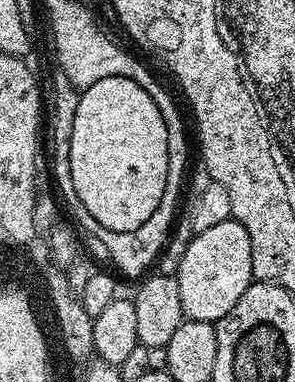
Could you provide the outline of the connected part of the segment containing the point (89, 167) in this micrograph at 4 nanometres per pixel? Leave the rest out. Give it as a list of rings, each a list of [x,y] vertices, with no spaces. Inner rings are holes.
[[[122,74],[105,76],[105,80],[97,80],[97,84],[80,93],[69,137],[74,141],[74,146],[67,151],[74,166],[75,185],[83,201],[91,208],[92,215],[98,221],[106,222],[107,226],[124,232],[141,228],[161,204],[169,168],[167,129],[153,96],[149,96],[141,84],[124,78]]]

